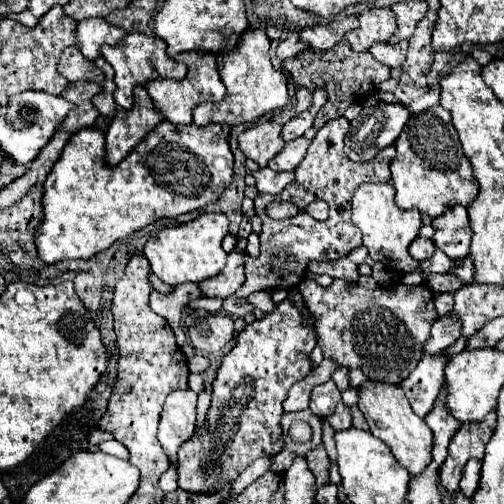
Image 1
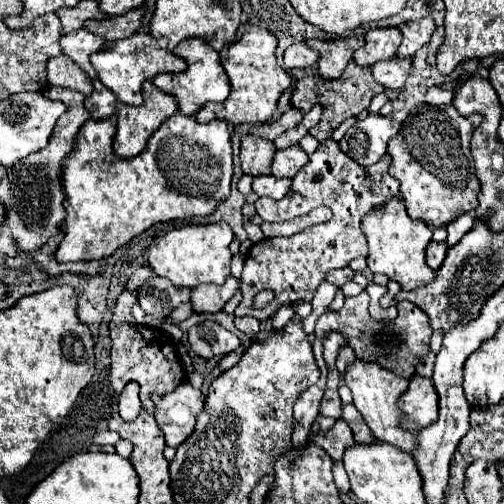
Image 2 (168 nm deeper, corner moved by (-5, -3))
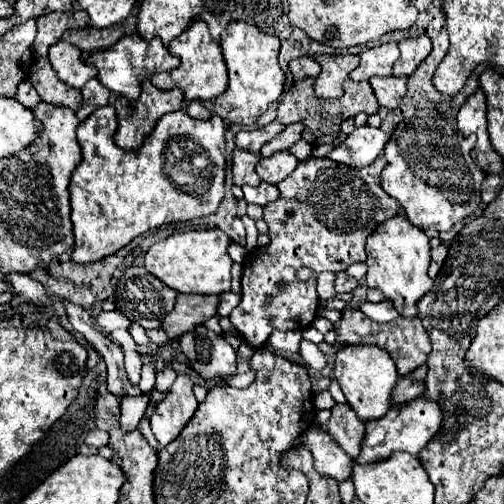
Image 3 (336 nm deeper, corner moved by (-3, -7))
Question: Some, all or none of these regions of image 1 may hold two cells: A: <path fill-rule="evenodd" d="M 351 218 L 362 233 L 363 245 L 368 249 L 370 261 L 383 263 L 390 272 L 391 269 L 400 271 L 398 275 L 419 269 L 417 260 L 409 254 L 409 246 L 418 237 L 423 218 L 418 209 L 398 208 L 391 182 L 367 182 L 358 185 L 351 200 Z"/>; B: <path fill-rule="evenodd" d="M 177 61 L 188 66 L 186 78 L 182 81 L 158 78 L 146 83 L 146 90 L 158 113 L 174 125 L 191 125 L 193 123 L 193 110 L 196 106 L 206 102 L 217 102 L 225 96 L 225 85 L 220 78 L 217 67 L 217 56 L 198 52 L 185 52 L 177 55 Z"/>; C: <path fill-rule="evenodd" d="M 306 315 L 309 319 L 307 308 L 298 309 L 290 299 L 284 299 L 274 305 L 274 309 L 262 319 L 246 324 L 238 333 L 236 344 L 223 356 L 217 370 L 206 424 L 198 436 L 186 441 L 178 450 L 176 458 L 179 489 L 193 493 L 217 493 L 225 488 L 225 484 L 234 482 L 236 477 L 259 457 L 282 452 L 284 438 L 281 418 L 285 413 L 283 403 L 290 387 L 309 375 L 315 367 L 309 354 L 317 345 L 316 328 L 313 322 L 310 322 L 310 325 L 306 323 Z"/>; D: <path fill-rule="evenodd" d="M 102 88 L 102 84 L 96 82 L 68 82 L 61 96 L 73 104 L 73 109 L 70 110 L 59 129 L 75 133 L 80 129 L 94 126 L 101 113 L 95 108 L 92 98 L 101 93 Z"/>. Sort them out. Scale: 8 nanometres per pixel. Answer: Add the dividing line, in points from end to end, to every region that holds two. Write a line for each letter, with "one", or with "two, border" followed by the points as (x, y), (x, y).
A: one
B: one
C: one
D: one

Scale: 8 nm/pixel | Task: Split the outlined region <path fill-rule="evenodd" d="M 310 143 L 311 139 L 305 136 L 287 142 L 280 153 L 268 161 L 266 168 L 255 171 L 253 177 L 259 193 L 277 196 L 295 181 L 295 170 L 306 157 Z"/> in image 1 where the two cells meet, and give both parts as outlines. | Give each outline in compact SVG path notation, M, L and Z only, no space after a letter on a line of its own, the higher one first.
M305 136L287 142L280 153L268 161L268 168L274 171L295 171L298 164L306 157L310 143L311 139Z
M268 166L253 173L256 180L255 187L259 193L269 193L277 196L286 189L287 185L295 181L295 171L274 171Z

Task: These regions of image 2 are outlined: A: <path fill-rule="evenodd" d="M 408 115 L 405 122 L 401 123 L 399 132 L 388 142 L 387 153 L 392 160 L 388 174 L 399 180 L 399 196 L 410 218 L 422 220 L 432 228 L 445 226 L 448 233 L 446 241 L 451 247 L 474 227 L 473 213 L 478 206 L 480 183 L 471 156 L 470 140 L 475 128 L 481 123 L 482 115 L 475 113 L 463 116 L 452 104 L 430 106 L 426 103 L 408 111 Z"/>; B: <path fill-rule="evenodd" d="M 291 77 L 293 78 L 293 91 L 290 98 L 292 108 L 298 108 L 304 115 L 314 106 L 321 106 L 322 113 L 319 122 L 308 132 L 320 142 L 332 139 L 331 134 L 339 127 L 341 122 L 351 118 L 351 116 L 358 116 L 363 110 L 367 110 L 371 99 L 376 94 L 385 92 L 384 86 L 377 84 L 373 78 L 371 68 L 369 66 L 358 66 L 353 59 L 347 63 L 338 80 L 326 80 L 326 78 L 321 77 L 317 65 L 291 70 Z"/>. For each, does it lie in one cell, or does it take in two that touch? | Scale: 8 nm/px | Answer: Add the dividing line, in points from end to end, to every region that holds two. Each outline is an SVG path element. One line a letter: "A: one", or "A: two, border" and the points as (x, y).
A: two, border (472, 214), (465, 212), (445, 226)
B: one

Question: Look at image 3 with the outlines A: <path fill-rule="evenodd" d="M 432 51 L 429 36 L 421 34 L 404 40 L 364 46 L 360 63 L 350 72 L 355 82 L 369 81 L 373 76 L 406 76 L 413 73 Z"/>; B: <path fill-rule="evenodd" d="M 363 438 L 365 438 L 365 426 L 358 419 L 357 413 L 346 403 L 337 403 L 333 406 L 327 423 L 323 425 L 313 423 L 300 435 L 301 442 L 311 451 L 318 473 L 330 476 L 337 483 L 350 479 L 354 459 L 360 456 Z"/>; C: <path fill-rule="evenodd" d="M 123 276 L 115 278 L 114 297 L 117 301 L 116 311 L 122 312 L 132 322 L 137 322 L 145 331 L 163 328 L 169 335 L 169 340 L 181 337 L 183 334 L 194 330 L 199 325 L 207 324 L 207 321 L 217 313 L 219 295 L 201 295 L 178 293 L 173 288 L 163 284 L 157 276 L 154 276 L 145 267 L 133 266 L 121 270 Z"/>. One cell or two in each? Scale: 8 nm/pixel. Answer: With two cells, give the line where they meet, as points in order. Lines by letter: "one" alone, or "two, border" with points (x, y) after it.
A: two, border (398, 43), (399, 55), (392, 65), (392, 74)
B: two, border (320, 425), (335, 441), (353, 459)
C: two, border (178, 293), (174, 306), (161, 320), (161, 326)

